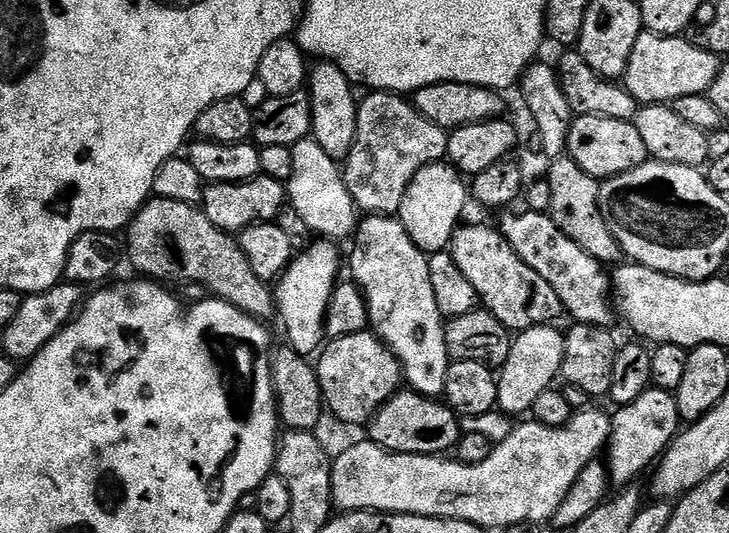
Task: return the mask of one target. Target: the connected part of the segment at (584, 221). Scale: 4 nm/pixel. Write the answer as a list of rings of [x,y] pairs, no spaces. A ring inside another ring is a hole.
[[[566,154],[553,159],[549,164],[552,165],[549,166],[548,173],[546,173],[550,186],[548,215],[556,223],[558,230],[562,230],[562,234],[566,234],[566,238],[578,242],[578,246],[582,246],[582,250],[586,250],[586,254],[590,254],[590,258],[594,258],[599,264],[619,265],[625,259],[625,254],[618,246],[614,234],[610,234],[610,226],[606,226],[600,213],[601,181],[586,174],[586,170],[582,170],[582,166],[578,166],[578,162],[574,162]]]

